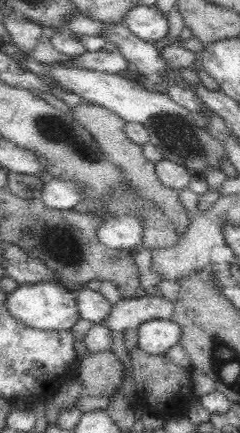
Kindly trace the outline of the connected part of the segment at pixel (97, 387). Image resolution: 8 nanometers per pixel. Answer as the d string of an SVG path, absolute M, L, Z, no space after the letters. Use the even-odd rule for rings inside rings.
M113 350L90 353L80 358L80 366L77 369L77 380L84 388L83 394L91 397L111 397L122 386L125 376L125 366Z

